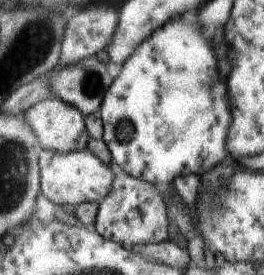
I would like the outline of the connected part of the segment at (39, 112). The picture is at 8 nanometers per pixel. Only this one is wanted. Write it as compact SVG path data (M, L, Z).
M59 98L47 99L28 107L25 118L31 129L39 131L44 149L68 153L87 149L87 128L83 112Z

